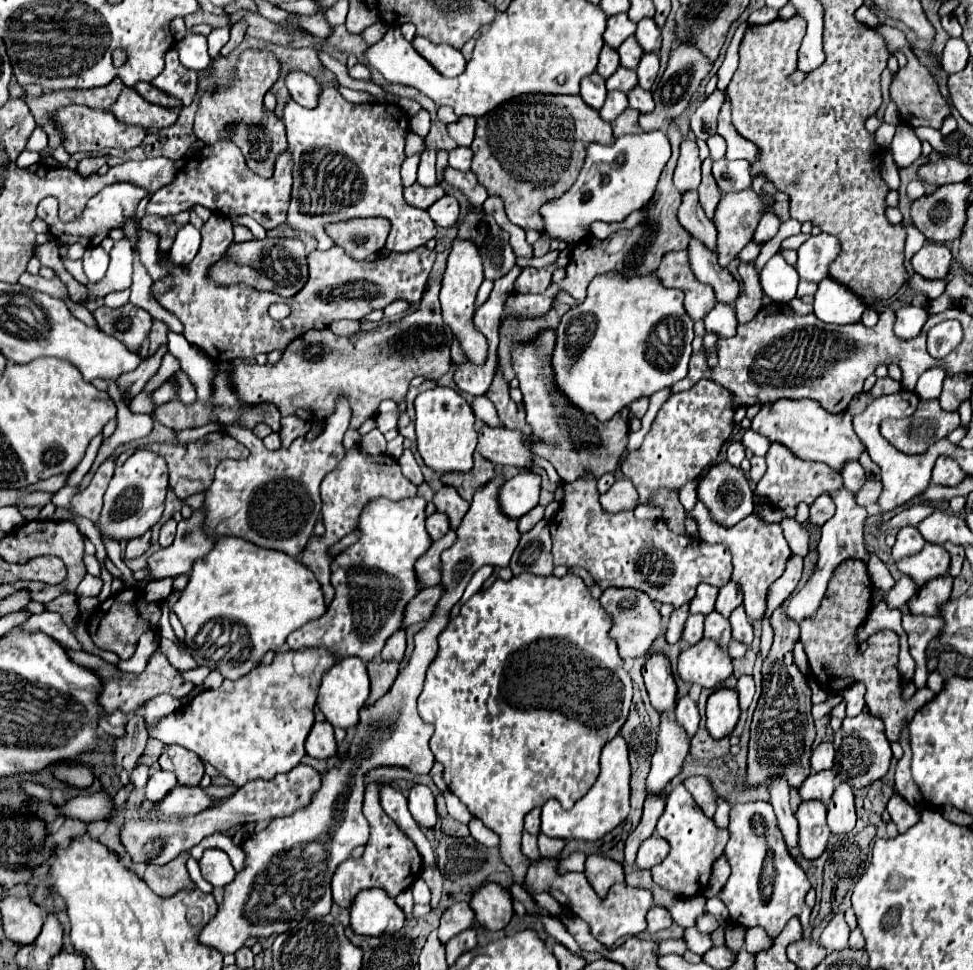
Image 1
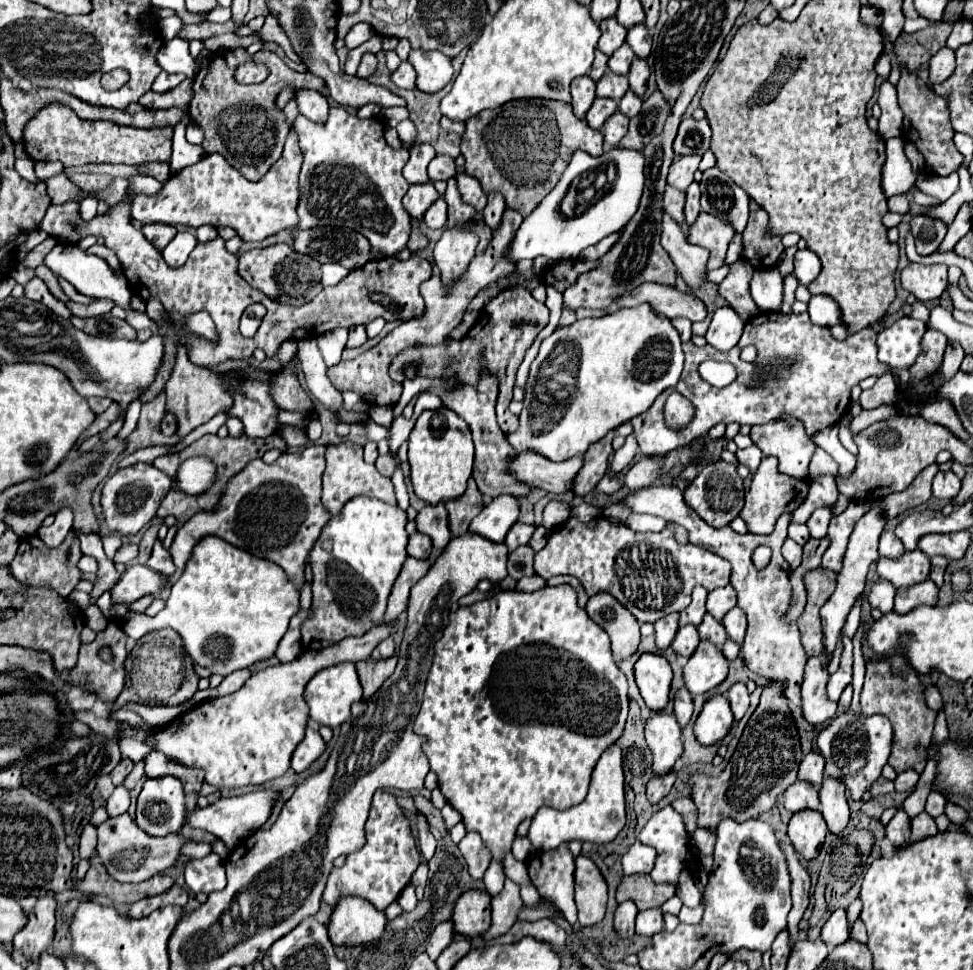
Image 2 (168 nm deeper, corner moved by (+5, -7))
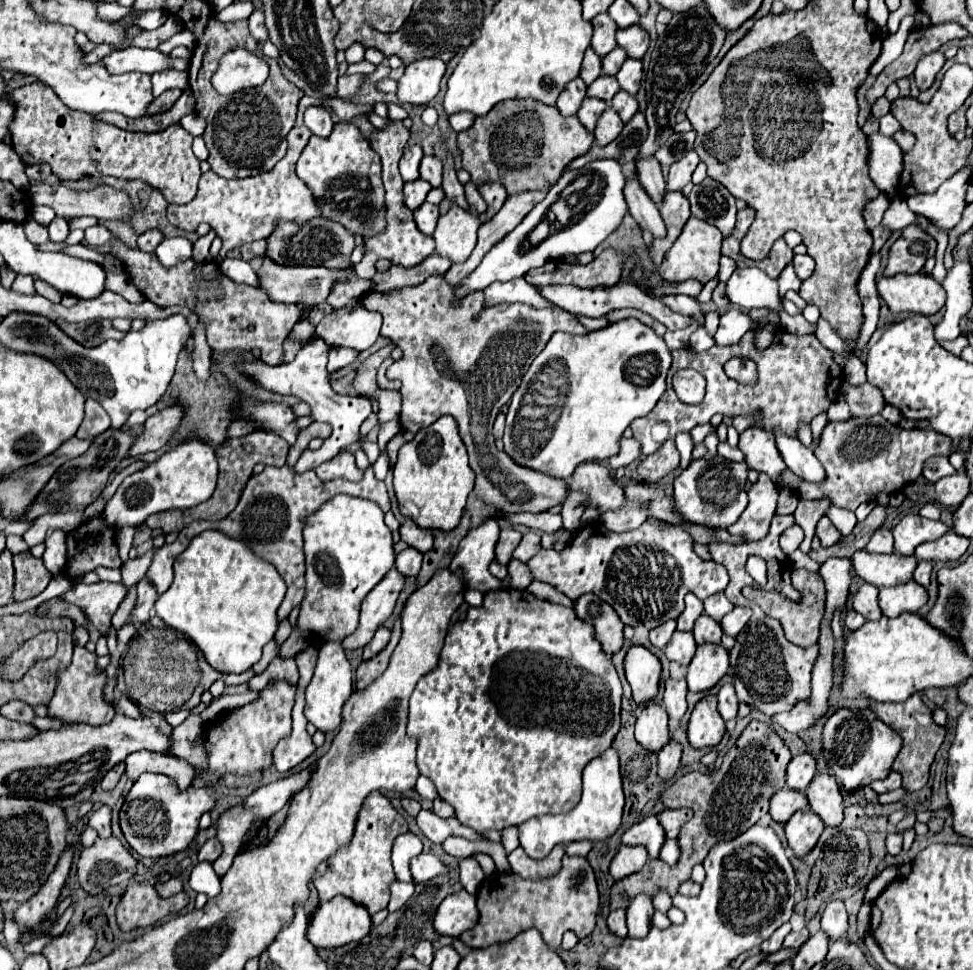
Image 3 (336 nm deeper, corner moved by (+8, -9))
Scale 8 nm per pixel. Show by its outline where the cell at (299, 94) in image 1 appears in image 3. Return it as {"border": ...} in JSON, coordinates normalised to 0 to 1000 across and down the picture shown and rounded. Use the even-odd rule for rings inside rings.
{"border":[[[319,109],[314,115],[312,115],[312,128],[319,132],[319,136],[323,136],[325,140],[339,140],[341,136],[341,122],[339,122],[339,115],[331,109]]]}

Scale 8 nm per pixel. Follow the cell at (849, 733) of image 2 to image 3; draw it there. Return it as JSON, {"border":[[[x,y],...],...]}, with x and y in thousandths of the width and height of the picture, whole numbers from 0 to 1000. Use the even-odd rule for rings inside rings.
{"border":[[[861,730],[847,746],[845,755],[845,777],[851,786],[853,798],[867,810],[869,816],[878,816],[898,804],[911,802],[925,769],[927,761],[915,748],[902,740],[890,740],[884,732],[876,730]]]}

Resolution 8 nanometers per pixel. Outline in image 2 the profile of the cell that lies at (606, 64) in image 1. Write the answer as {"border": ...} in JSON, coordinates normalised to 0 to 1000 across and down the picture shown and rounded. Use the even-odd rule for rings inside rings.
{"border":[[[612,54],[612,62],[609,62],[609,68],[607,68],[607,74],[605,74],[605,78],[607,78],[607,82],[616,82],[622,74],[624,74],[624,58],[620,56],[620,54]]]}

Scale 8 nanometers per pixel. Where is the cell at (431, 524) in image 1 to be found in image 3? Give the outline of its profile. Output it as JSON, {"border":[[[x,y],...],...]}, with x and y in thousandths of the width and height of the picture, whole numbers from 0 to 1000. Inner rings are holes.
{"border":[[[421,563],[407,573],[407,586],[415,594],[430,594],[432,584],[434,584],[434,571],[430,571],[430,567],[421,567]]]}

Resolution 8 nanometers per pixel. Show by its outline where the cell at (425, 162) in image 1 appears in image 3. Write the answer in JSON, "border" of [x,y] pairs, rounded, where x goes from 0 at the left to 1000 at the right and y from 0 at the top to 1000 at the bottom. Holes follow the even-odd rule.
{"border":[[[430,148],[417,151],[415,161],[411,165],[411,179],[413,179],[415,188],[423,188],[423,186],[430,186],[432,184],[430,171],[432,171],[434,161],[436,161],[436,157],[434,157],[434,153]]]}

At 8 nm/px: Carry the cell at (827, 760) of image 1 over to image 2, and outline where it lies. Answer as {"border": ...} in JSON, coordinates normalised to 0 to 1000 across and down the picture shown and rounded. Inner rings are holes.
{"border":[[[831,775],[825,786],[821,788],[821,796],[819,796],[819,802],[821,804],[829,804],[838,810],[842,810],[846,806],[846,790],[848,790],[848,784],[842,775]]]}

